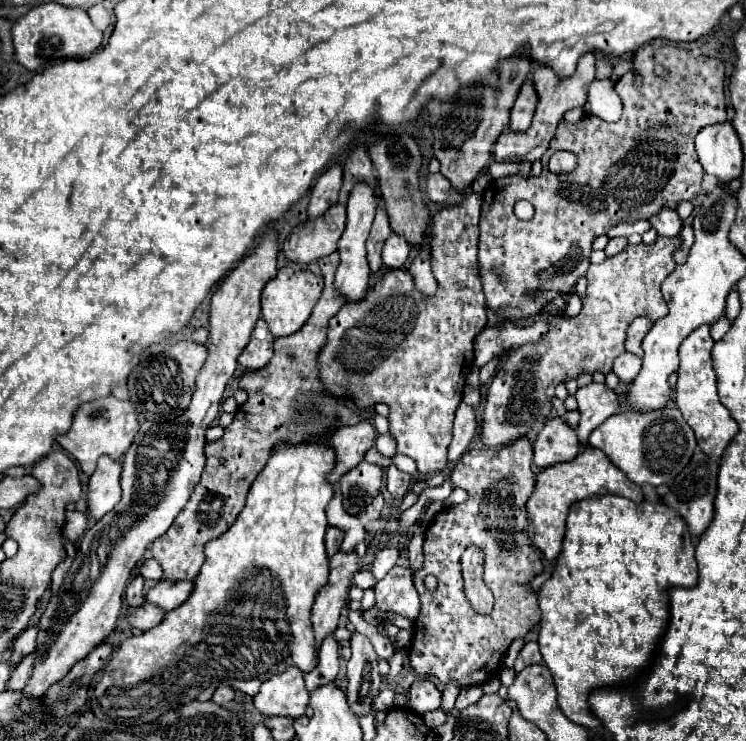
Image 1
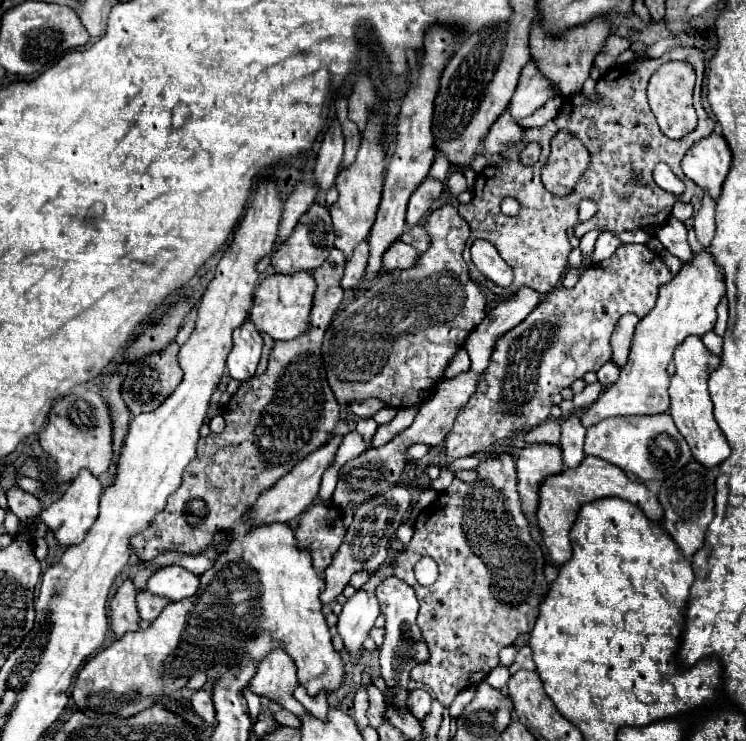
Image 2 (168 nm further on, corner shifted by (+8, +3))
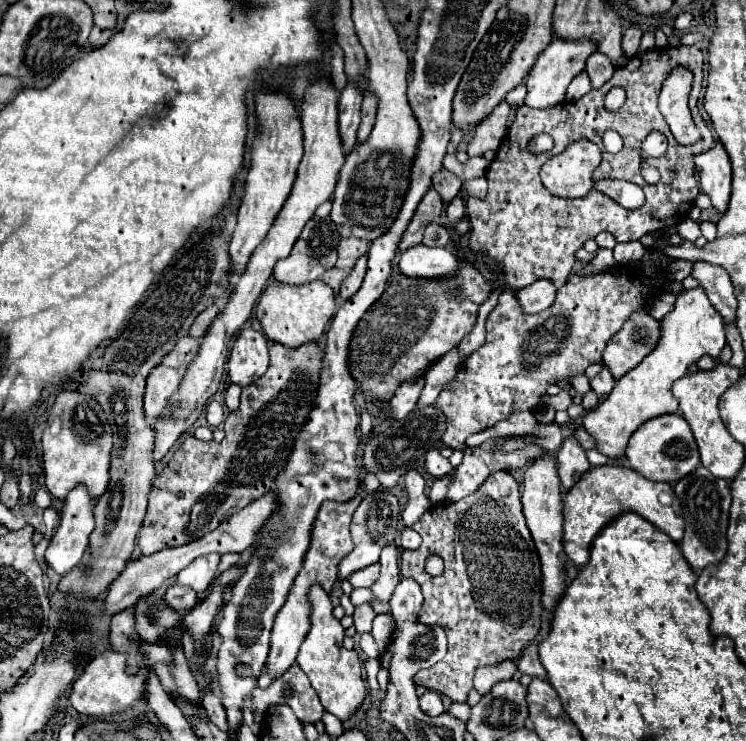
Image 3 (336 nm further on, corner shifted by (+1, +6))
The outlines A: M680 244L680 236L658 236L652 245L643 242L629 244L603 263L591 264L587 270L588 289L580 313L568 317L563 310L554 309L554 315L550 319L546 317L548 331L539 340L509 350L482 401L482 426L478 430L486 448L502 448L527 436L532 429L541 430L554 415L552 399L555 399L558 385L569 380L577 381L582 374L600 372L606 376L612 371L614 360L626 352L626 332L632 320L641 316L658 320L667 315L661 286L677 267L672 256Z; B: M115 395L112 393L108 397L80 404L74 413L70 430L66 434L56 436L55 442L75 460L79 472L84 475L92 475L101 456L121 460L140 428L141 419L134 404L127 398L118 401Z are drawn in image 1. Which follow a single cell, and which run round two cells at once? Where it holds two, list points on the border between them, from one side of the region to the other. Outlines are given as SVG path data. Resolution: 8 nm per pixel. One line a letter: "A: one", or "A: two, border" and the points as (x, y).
A: one
B: one

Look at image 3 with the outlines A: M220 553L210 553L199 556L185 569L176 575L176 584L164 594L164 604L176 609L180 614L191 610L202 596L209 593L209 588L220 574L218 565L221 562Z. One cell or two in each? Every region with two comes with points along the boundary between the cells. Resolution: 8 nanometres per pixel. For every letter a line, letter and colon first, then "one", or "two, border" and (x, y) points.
A: two, border (176, 584), (186, 585), (202, 595)

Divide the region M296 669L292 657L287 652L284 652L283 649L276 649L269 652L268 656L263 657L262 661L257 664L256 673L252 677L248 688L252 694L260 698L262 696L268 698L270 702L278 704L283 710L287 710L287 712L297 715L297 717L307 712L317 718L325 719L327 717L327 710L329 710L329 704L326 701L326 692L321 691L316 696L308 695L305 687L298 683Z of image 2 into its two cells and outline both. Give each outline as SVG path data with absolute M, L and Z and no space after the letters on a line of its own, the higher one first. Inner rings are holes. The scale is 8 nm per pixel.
M276 649L257 664L256 673L248 688L252 694L268 698L283 710L300 717L307 709L293 694L299 685L296 669L292 657L283 649Z
M297 685L294 690L294 697L304 708L307 709L307 713L313 714L317 718L325 719L327 717L327 710L329 710L329 704L326 701L326 692L321 691L319 695L310 696L305 691L305 687Z

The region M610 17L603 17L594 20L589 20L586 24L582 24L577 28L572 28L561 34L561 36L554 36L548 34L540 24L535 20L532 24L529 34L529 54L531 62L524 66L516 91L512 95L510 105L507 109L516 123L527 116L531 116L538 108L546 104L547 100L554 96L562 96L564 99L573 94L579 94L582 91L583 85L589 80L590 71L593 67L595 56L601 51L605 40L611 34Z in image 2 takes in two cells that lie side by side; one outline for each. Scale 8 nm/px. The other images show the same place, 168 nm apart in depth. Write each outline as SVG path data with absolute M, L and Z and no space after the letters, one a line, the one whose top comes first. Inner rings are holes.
M603 17L589 20L577 28L572 28L561 34L554 36L548 34L535 20L529 34L529 54L531 62L536 68L552 83L560 96L564 99L573 94L579 94L583 85L589 80L590 71L593 67L595 56L601 51L605 40L611 34L610 17Z
M528 62L521 72L507 111L518 123L519 120L531 116L533 112L546 104L547 100L558 95L558 91L548 79L544 78L534 62Z

